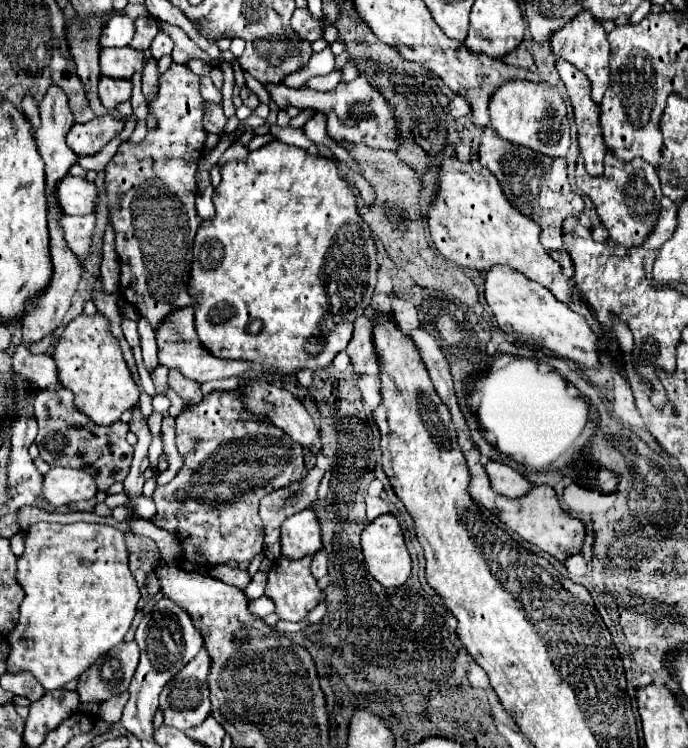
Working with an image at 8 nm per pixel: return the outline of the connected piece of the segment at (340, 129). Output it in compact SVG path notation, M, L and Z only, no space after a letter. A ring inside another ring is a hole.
M358 76L356 80L348 84L338 84L330 92L316 92L310 88L290 88L286 84L264 84L268 94L272 96L272 102L278 104L278 108L296 106L296 108L316 108L328 116L328 134L338 140L348 140L352 144L366 144L370 148L382 148L396 152L396 126L392 118L392 110L384 102L382 94L368 82L366 76Z

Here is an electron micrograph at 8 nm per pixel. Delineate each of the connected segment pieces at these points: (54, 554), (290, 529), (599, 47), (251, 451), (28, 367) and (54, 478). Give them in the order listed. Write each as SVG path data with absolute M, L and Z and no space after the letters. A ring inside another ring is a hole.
M48 522L32 524L28 528L28 532L26 532L24 554L16 562L16 582L24 590L24 600L20 604L18 622L6 636L6 642L10 644L8 658L6 658L6 672L12 672L12 674L30 672L42 684L44 690L62 688L70 680L84 674L84 670L88 670L92 666L92 662L96 662L96 658L100 658L104 652L108 652L110 648L120 644L124 640L134 616L136 616L136 604L140 600L140 590L138 590L136 580L132 578L130 568L128 568L128 552L126 552L126 544L124 544L124 534L120 530L116 530L116 528L112 528L112 526L106 526L106 524L84 524L84 522L80 522L80 524L48 524Z
M308 508L290 516L282 524L282 556L290 560L300 560L304 556L314 556L320 548L320 524L316 514Z
M580 12L578 18L574 18L572 22L568 22L568 26L564 26L556 34L552 34L550 46L552 46L554 58L566 60L572 66L576 66L580 72L586 74L586 78L592 82L592 100L596 104L600 104L600 100L604 96L604 90L608 86L608 80L610 80L610 68L608 68L610 46L608 46L606 32L604 32L602 24L596 18L592 18L592 14Z
M212 394L204 396L204 400L196 406L188 406L184 408L178 418L176 418L176 446L178 446L178 452L180 456L184 458L184 466L178 470L178 474L172 478L172 482L168 482L166 486L160 486L154 490L152 494L152 500L156 502L156 516L150 518L152 524L156 524L158 528L164 528L168 532L172 532L180 544L182 544L182 558L186 562L192 562L192 564L198 564L198 566L218 566L218 564L228 564L230 560L234 562L250 562L258 552L262 552L262 540L264 540L264 528L262 528L262 522L260 522L260 516L258 516L258 504L262 500L264 494L272 492L272 490L278 490L290 482L296 482L304 476L304 454L302 454L302 446L298 442L294 442L288 434L284 434L280 428L276 428L274 424L266 422L266 420L226 420L226 418L218 418L218 396L212 398ZM178 490L184 490L186 492L186 500L184 502L178 502L176 500L176 492Z
M16 344L12 354L12 368L24 380L36 382L38 388L50 388L58 384L54 360L44 354L32 354L24 344Z
M54 466L44 476L44 498L52 506L90 500L96 492L96 482L92 482L92 476L84 474L84 470Z

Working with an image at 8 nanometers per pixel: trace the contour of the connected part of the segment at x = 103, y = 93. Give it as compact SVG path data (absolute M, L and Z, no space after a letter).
M100 78L98 84L100 90L100 100L102 104L112 110L118 104L130 100L130 92L132 92L132 82L130 80L112 80L112 78Z

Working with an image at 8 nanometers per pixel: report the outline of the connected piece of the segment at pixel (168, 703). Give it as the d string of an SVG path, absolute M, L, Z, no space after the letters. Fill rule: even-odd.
M202 648L198 652L198 656L176 674L176 678L168 680L168 684L164 686L164 690L160 694L160 710L164 714L166 726L178 728L178 730L188 730L188 728L200 726L204 722L204 718L210 714L210 698L208 698L210 690L208 690L208 682L206 682L208 670L210 670L210 656Z

